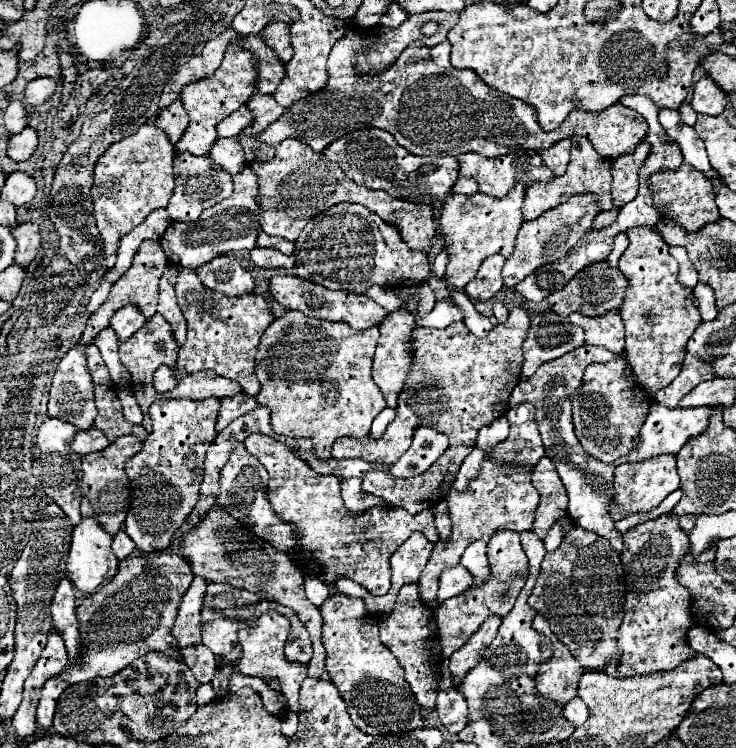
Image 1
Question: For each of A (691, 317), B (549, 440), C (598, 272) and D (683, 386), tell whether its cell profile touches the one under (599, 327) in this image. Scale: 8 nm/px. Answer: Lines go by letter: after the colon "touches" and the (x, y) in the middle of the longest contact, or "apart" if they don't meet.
A: touches (624, 330)
B: touches (603, 347)
C: touches (592, 316)
D: apart

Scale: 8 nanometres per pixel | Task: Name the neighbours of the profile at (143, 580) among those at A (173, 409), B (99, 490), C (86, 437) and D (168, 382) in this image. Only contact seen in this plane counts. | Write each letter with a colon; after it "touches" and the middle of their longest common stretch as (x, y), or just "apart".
A: touches (148, 554)
B: apart
C: apart
D: apart

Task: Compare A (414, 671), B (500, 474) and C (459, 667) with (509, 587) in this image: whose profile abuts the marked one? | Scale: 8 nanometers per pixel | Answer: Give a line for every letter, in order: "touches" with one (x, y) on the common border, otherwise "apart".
A: touches (438, 635)
B: touches (502, 530)
C: touches (473, 634)

